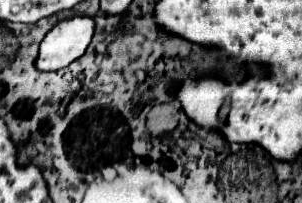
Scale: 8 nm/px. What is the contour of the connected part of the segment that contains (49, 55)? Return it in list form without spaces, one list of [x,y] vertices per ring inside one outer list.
[[[73,17],[71,21],[55,25],[39,47],[35,67],[39,71],[59,71],[81,57],[91,41],[95,23],[89,17]]]

